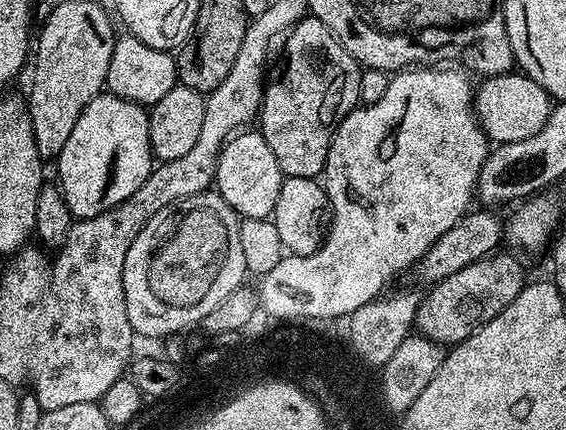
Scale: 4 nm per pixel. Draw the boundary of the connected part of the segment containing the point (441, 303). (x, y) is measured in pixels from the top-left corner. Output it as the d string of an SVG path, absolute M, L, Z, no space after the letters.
M498 250L491 256L484 256L481 260L476 260L471 266L463 266L463 270L455 270L451 278L443 278L437 284L428 289L429 293L421 296L421 304L417 308L417 318L415 328L420 335L428 340L433 340L442 346L452 346L461 344L469 337L475 329L486 324L495 314L499 314L521 293L522 288L527 283L525 268L521 265L521 260L512 251L504 252Z

